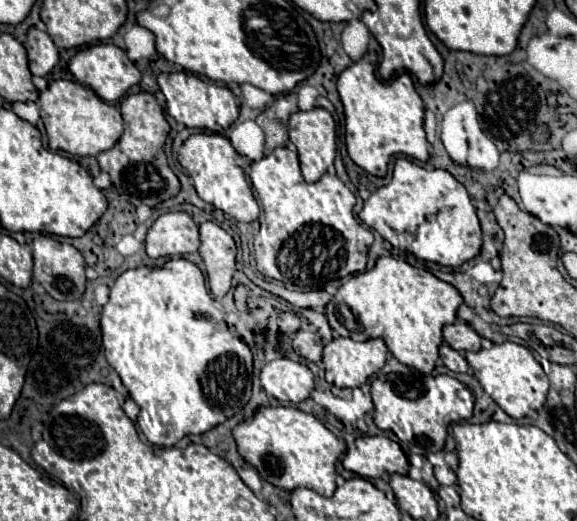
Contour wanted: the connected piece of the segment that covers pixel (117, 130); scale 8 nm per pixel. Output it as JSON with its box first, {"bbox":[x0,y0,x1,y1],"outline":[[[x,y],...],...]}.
{"bbox":[37,82,124,156],"outline":[[[52,82],[48,90],[39,94],[37,103],[40,104],[40,116],[48,134],[50,150],[64,150],[72,156],[98,156],[100,152],[112,148],[124,132],[120,110],[100,100],[90,88],[78,82]]]}

